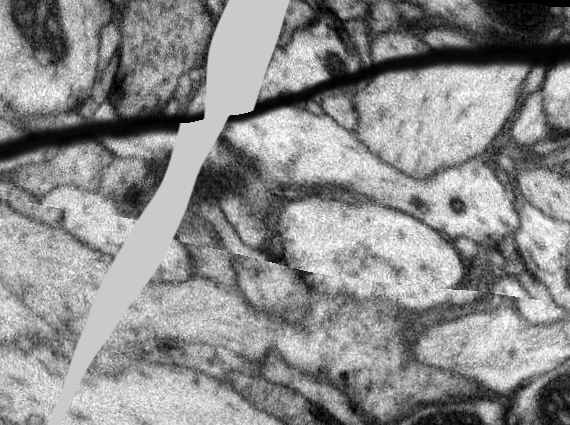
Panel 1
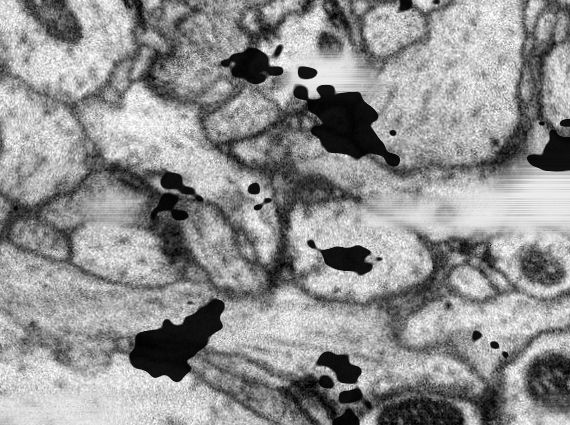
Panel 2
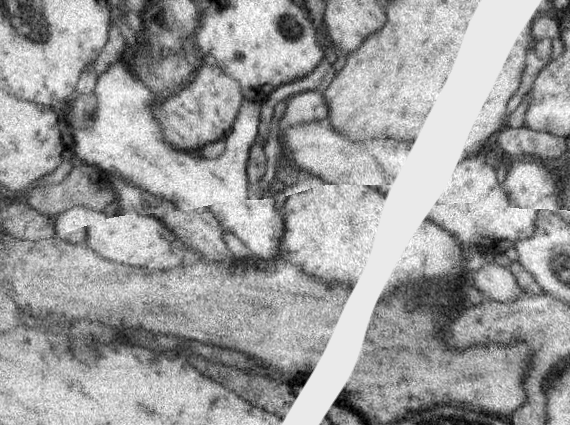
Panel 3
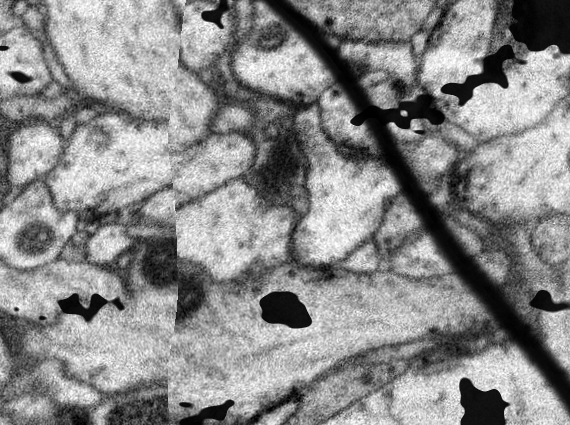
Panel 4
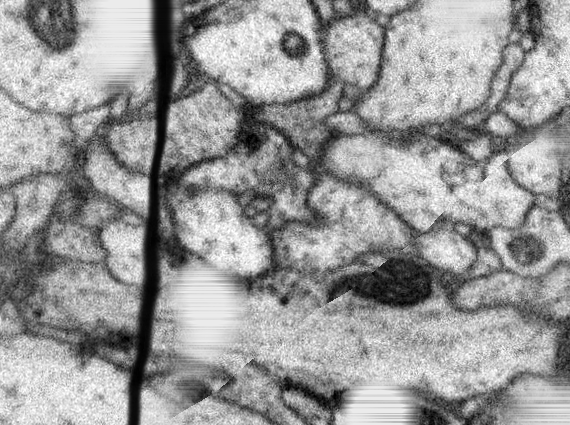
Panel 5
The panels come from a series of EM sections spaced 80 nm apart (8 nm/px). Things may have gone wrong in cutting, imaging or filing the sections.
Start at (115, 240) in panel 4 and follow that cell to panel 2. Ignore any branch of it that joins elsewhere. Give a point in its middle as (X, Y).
(476, 287)

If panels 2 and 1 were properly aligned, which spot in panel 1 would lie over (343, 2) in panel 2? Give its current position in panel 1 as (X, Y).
(343, 17)

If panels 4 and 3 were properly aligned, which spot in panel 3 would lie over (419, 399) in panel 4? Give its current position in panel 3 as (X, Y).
(173, 398)

